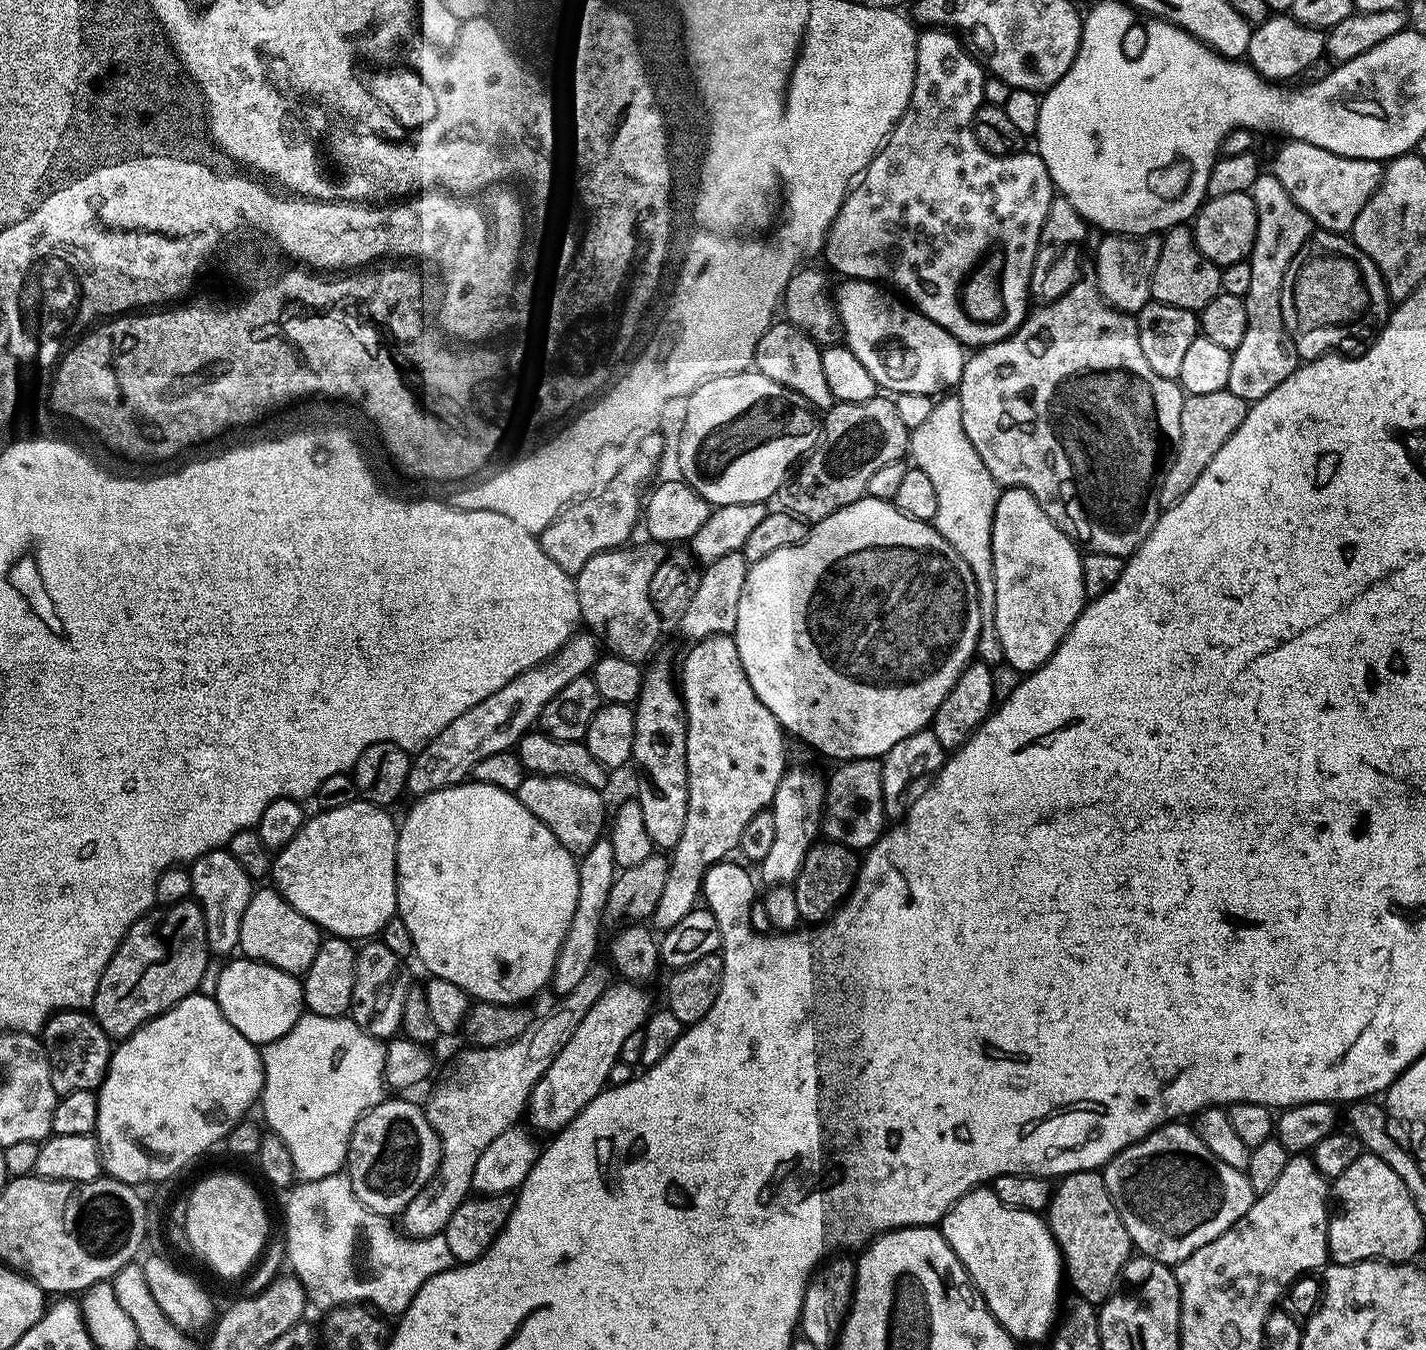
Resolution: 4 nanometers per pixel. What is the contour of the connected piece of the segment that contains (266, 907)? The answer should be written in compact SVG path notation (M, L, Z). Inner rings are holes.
M257 887L252 893L246 912L242 915L239 951L249 960L260 960L292 976L303 977L318 954L322 939L321 929L310 918L298 914L286 898L282 898L275 887Z

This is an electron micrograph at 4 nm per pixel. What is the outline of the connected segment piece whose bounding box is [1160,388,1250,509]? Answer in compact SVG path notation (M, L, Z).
M1227 388L1214 390L1214 394L1185 395L1182 402L1182 442L1178 442L1178 454L1174 462L1166 470L1160 487L1161 509L1172 508L1186 494L1190 494L1190 486L1202 478L1202 470L1210 466L1210 458L1222 450L1222 446L1234 434L1238 426L1246 418L1249 401L1238 398Z

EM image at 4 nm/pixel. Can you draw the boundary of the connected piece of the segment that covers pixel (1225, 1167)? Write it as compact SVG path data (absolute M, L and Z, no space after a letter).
M1187 1123L1163 1124L1146 1138L1123 1148L1102 1169L1106 1190L1110 1190L1110 1198L1130 1234L1133 1249L1141 1256L1149 1256L1169 1266L1181 1264L1194 1254L1194 1250L1206 1246L1206 1242L1214 1242L1218 1234L1230 1230L1230 1226L1250 1210L1254 1199L1247 1175L1210 1154L1206 1142L1198 1138L1195 1127L1188 1125L1187 1128L1184 1124Z

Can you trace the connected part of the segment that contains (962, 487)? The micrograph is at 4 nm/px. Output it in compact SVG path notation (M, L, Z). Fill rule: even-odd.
M944 394L936 400L934 410L930 410L922 426L911 429L910 460L932 479L938 497L938 514L934 526L974 574L978 586L978 606L980 607L980 629L976 643L979 663L993 666L1003 661L1002 642L998 642L998 630L994 626L994 562L992 561L992 527L994 526L994 506L998 502L1001 489L996 480L986 470L986 462L978 458L974 442L966 438L962 427L962 406L959 395Z

